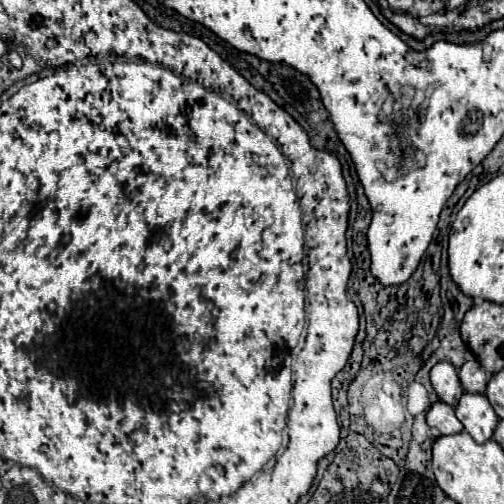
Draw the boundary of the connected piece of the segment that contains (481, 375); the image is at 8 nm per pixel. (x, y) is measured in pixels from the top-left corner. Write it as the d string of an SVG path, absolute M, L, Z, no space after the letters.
M475 358L467 360L461 366L459 378L467 392L485 392L485 388L487 388L487 372Z

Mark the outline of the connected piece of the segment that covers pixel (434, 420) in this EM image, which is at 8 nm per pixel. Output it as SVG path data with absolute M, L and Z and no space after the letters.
M441 400L427 410L427 424L437 428L441 434L457 434L463 430L463 424L455 416L455 408Z

